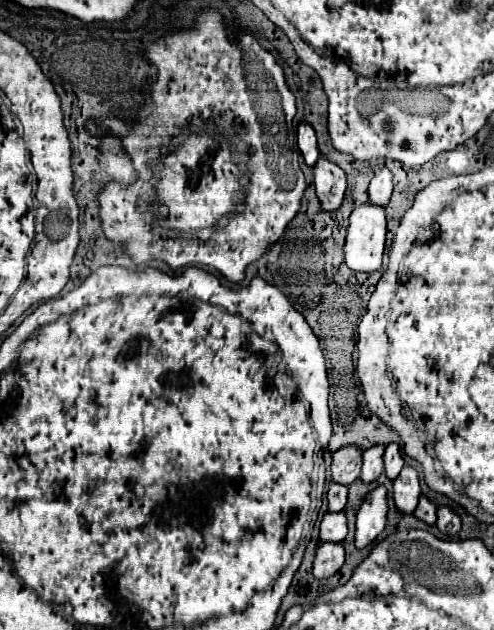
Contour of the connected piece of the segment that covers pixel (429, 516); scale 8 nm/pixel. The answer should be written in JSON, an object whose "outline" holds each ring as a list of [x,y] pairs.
{"outline":[[[427,495],[419,497],[419,505],[417,505],[417,509],[413,513],[415,513],[415,517],[419,517],[421,521],[425,521],[429,525],[433,525],[437,521],[437,505]]]}

